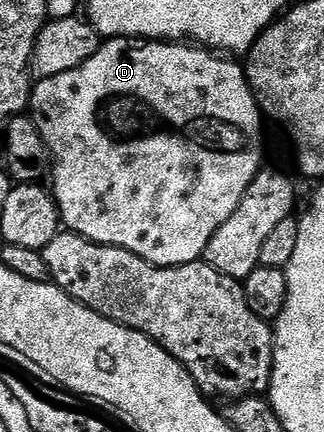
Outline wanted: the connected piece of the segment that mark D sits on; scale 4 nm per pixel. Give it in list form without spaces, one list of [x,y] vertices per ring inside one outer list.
[[[114,37],[105,40],[99,51],[90,55],[86,63],[74,67],[74,71],[54,75],[45,81],[36,81],[32,90],[30,116],[35,119],[36,129],[43,135],[54,162],[50,169],[50,189],[56,198],[56,206],[60,209],[61,222],[79,237],[96,241],[100,245],[122,247],[152,265],[185,265],[201,260],[206,251],[206,243],[210,243],[214,231],[218,231],[218,227],[222,227],[222,223],[226,223],[226,219],[234,215],[246,191],[251,187],[252,180],[265,164],[266,121],[255,95],[252,94],[245,66],[236,61],[239,60],[217,55],[207,47],[197,47],[192,43]]]

